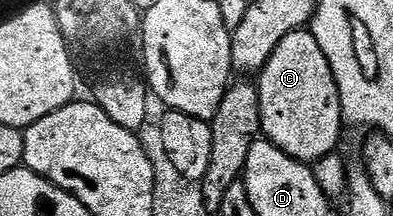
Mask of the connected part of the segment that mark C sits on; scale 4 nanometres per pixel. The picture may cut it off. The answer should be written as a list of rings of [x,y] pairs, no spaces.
[[[312,31],[287,34],[259,73],[257,93],[261,103],[261,136],[291,158],[316,162],[338,151],[341,140],[341,99],[327,54],[319,50]]]

